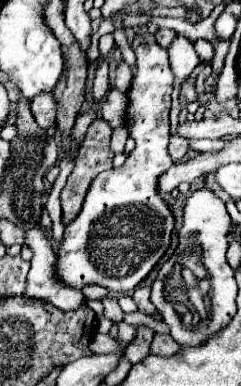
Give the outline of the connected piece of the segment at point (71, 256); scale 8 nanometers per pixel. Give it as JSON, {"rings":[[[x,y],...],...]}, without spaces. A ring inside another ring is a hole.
{"rings":[[[142,44],[134,50],[136,70],[132,72],[126,122],[130,122],[130,136],[136,140],[134,152],[120,168],[106,170],[94,178],[90,190],[84,198],[80,214],[64,230],[64,240],[58,250],[58,276],[64,284],[82,288],[84,284],[100,284],[110,292],[130,292],[134,290],[160,262],[160,258],[170,248],[170,236],[174,232],[174,216],[168,202],[158,194],[158,178],[172,166],[168,156],[168,114],[170,114],[170,94],[174,76],[168,64],[168,52],[160,44]]]}

